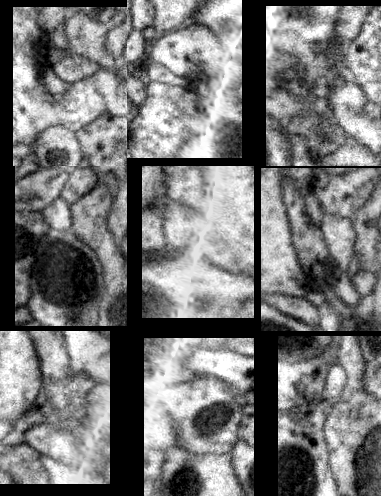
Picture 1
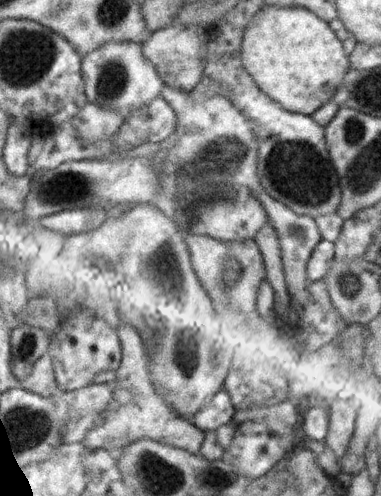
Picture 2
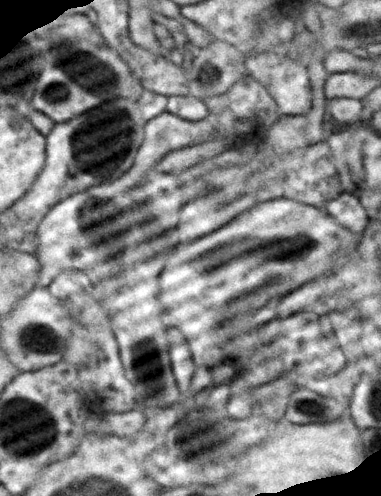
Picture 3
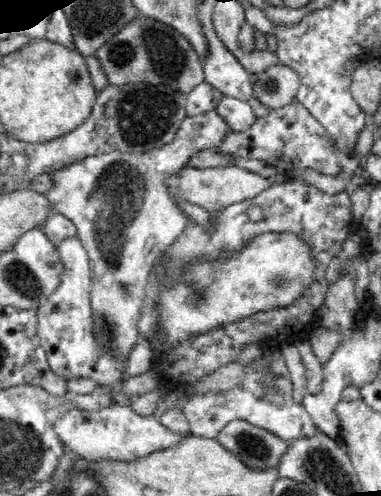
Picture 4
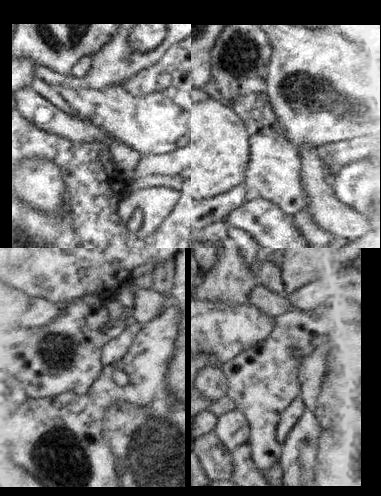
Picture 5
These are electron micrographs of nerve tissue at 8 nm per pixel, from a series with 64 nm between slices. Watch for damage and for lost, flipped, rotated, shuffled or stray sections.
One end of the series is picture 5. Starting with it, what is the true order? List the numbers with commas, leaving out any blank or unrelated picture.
5, 4, 1, 3, 2

